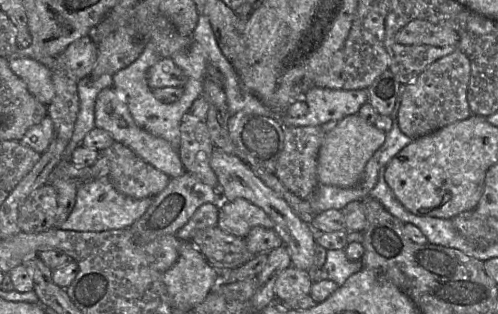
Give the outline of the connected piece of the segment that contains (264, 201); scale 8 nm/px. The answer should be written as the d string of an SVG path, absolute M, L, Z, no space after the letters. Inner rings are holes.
M213 148L210 166L218 178L217 193L223 202L242 198L261 208L273 222L273 230L282 239L295 268L309 271L314 266L314 253L317 233L310 224L303 221L288 203L266 186L254 170L236 155L229 155L218 148Z

